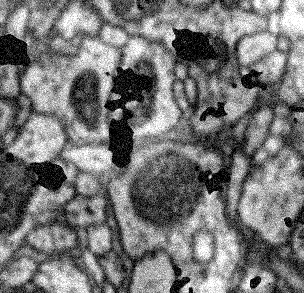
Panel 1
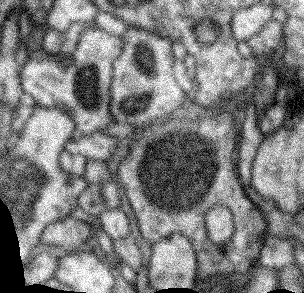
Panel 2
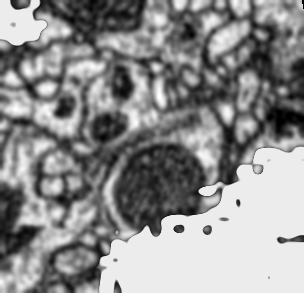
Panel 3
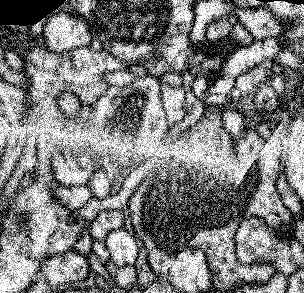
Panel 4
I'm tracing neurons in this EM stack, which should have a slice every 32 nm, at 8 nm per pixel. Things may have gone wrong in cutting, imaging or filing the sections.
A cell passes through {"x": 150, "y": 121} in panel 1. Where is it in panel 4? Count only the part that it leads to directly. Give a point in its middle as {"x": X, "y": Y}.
{"x": 126, "y": 120}

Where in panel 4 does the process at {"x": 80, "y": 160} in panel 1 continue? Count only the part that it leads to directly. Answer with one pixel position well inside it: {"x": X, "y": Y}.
{"x": 69, "y": 172}

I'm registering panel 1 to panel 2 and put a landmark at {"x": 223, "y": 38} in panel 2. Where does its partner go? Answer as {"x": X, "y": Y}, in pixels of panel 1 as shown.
{"x": 225, "y": 62}

